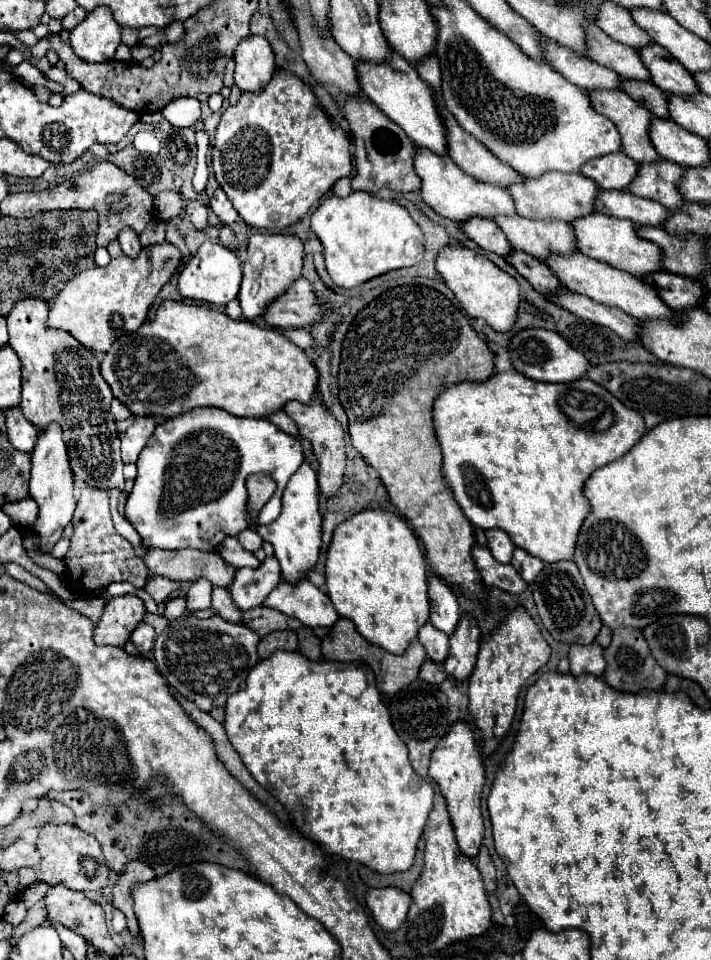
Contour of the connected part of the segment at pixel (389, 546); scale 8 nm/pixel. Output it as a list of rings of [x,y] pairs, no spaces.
[[[366,509],[364,513],[356,513],[354,517],[346,519],[334,531],[326,555],[326,585],[328,585],[328,595],[336,605],[340,617],[350,619],[366,641],[394,655],[402,655],[408,649],[410,641],[418,637],[420,627],[430,621],[424,553],[412,529],[396,513]]]

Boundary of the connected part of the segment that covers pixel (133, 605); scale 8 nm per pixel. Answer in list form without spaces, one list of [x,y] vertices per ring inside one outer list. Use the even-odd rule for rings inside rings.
[[[134,595],[108,599],[104,615],[94,629],[94,643],[124,647],[132,635],[132,629],[136,629],[136,625],[142,621],[144,613],[144,603]]]

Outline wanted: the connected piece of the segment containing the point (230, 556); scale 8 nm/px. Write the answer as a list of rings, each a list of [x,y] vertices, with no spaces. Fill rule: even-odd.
[[[226,537],[222,545],[218,547],[218,553],[224,557],[224,561],[236,565],[236,567],[256,567],[260,561],[254,557],[254,553],[246,551],[242,545],[238,545],[236,537]]]

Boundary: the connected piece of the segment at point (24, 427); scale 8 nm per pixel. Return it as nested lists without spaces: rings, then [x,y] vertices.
[[[20,407],[12,409],[6,413],[6,433],[8,433],[8,441],[12,443],[14,449],[22,451],[22,453],[32,453],[36,439],[38,439],[38,431],[36,427],[20,413]]]

